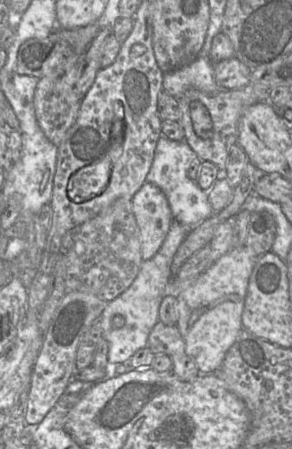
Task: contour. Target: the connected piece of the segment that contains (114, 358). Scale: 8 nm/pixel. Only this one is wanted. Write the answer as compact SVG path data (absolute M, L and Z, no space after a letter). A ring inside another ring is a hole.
M173 221L164 242L158 252L149 260L143 260L133 283L118 297L108 302L99 318L103 338L109 345L108 362L118 364L116 374L124 374L132 369L128 362L139 349L148 346L149 335L159 321L159 308L163 297L171 290L173 279L171 264L180 244L185 239L189 228ZM120 315L125 319L121 328L113 328L112 318Z

